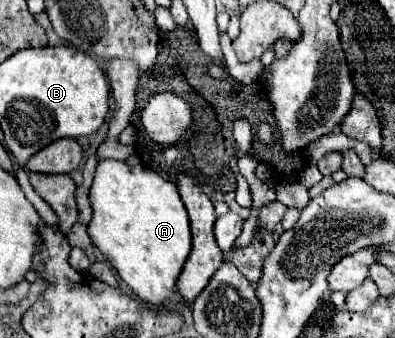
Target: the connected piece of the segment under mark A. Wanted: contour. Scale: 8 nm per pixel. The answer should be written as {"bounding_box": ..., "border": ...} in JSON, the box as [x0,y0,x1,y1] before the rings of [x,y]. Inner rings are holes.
{"bounding_box":[88,159,190,305],"border":[[[102,159],[96,165],[94,181],[90,187],[92,219],[88,223],[88,235],[108,263],[116,269],[118,277],[146,303],[162,305],[176,289],[176,277],[182,271],[186,257],[190,255],[190,225],[184,203],[178,195],[176,183],[160,177],[152,169],[130,167],[124,161]]]}

